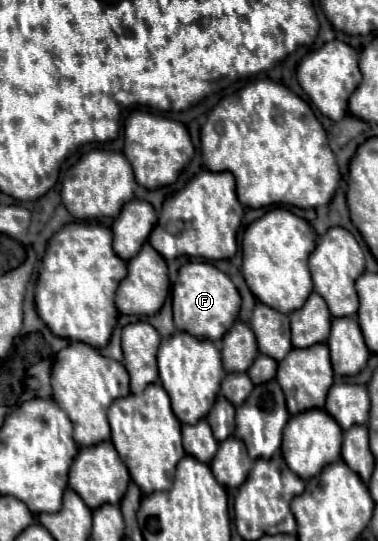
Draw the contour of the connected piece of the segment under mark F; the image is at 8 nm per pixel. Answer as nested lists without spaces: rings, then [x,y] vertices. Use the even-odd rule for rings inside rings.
[[[189,262],[179,268],[177,284],[173,286],[173,320],[177,330],[187,330],[197,338],[219,340],[231,328],[239,314],[239,292],[227,274],[209,262]]]

